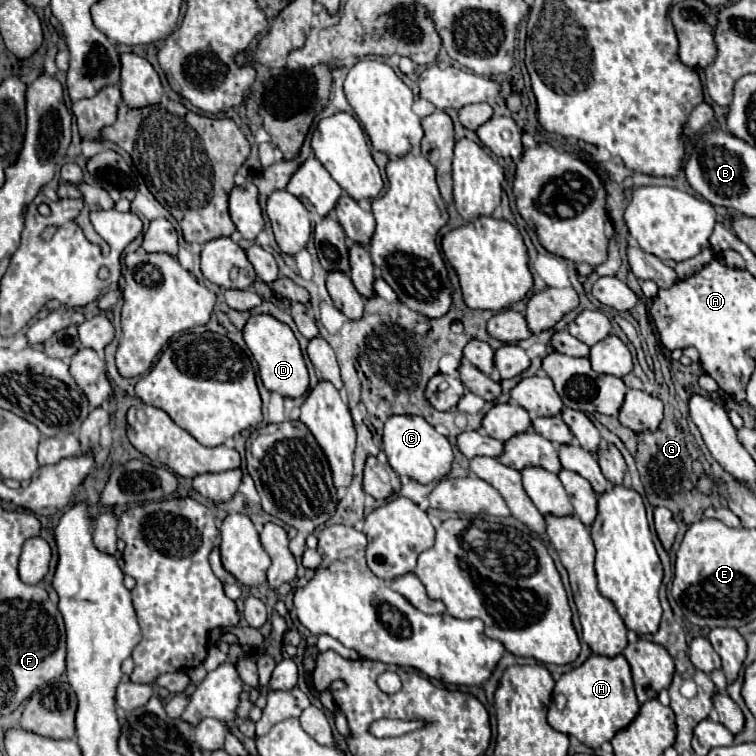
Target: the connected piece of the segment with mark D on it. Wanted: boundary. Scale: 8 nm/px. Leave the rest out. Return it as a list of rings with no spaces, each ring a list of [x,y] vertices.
[[[256,314],[244,326],[244,340],[246,340],[254,360],[258,362],[260,378],[262,378],[262,384],[266,386],[266,390],[278,392],[284,398],[300,398],[308,392],[310,378],[308,378],[306,364],[304,364],[304,356],[302,356],[302,350],[300,350],[300,344],[296,340],[294,332],[286,324],[278,322],[276,318],[268,316],[268,314]]]

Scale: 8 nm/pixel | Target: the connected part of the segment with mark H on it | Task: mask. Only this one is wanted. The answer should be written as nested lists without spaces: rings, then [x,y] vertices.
[[[592,654],[582,666],[562,674],[556,682],[554,696],[564,696],[566,700],[562,706],[558,706],[556,700],[550,704],[548,724],[562,734],[576,736],[582,744],[594,750],[604,742],[610,742],[620,730],[628,728],[640,710],[630,666],[622,654],[616,658]]]

